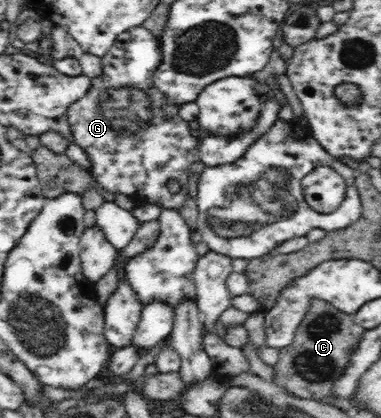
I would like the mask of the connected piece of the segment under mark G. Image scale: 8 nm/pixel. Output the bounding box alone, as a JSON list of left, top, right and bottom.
[66,26,200,210]

